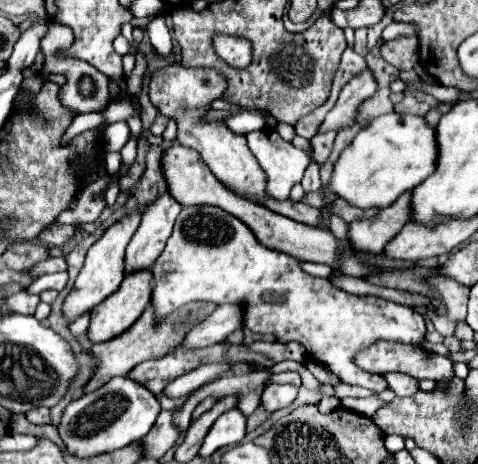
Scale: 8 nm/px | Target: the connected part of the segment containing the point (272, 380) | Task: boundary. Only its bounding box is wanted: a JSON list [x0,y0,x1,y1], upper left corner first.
[265,372,301,386]

